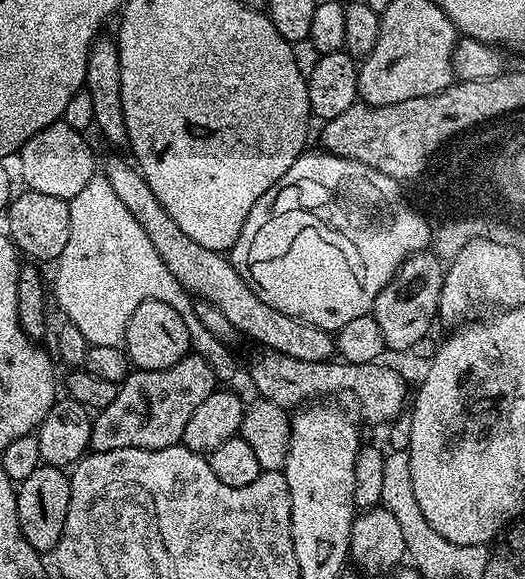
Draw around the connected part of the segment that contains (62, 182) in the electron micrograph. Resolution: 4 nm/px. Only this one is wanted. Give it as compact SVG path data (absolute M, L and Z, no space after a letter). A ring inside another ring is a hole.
M60 119L55 124L37 131L33 139L29 139L19 148L17 160L19 173L23 176L27 189L37 191L41 195L57 195L62 201L70 202L71 198L77 195L77 191L81 191L81 187L85 187L85 183L89 183L91 178L96 176L97 165L95 169L95 157L91 154L90 143L73 126L66 125L65 122L66 120Z

